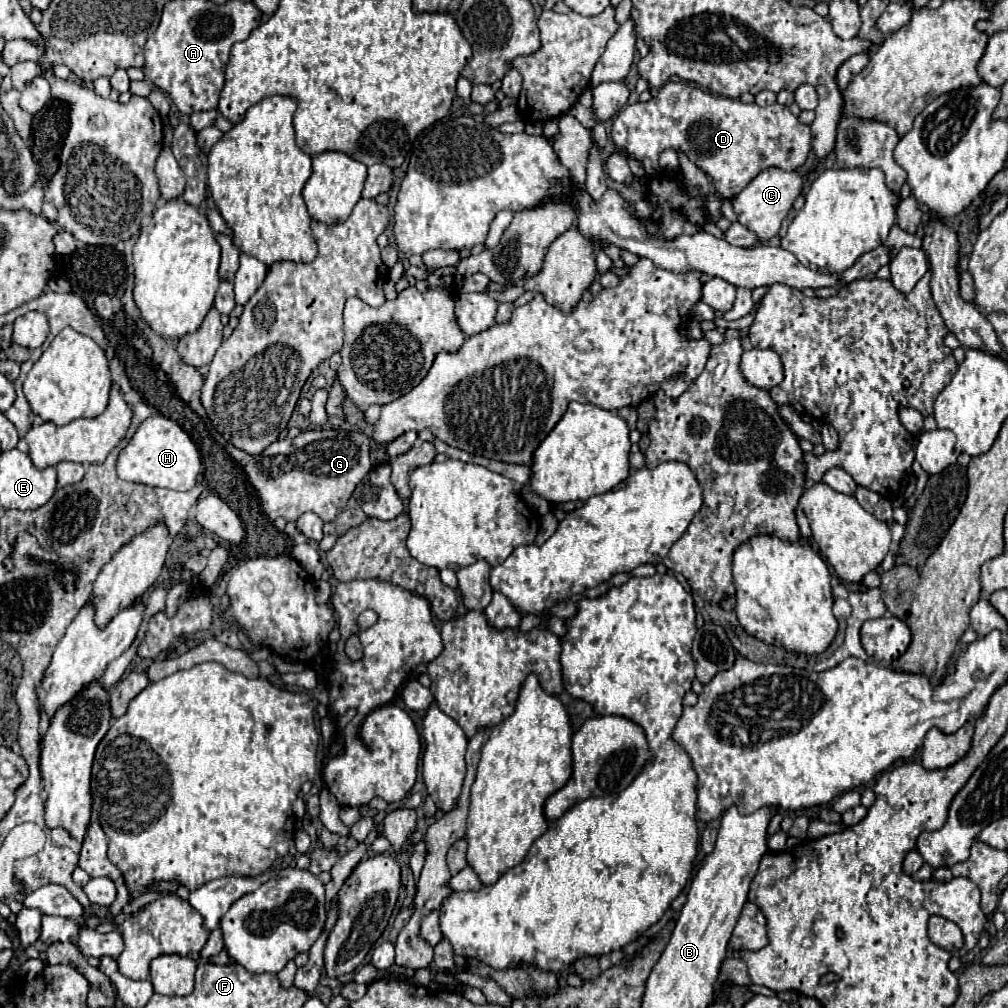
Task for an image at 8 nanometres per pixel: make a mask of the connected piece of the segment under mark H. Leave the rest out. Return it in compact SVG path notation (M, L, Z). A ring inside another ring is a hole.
M151 416L143 420L129 440L129 444L119 452L117 458L117 476L127 482L141 482L147 486L161 486L173 490L189 490L195 486L201 474L201 460L195 444L191 444L185 430L165 418L165 416Z

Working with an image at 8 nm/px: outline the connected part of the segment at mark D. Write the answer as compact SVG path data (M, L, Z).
M683 81L668 82L649 102L637 102L625 106L613 120L611 138L617 148L625 148L629 156L637 158L643 164L645 172L651 176L653 172L655 174L659 172L657 160L663 150L673 148L675 152L677 150L685 152L689 160L695 162L697 168L701 168L709 176L715 194L719 194L721 198L735 198L765 168L773 168L773 166L781 170L801 168L811 152L809 126L799 122L799 118L795 118L787 106L777 102L765 108L757 104L743 104L741 100L711 94L697 85Z

